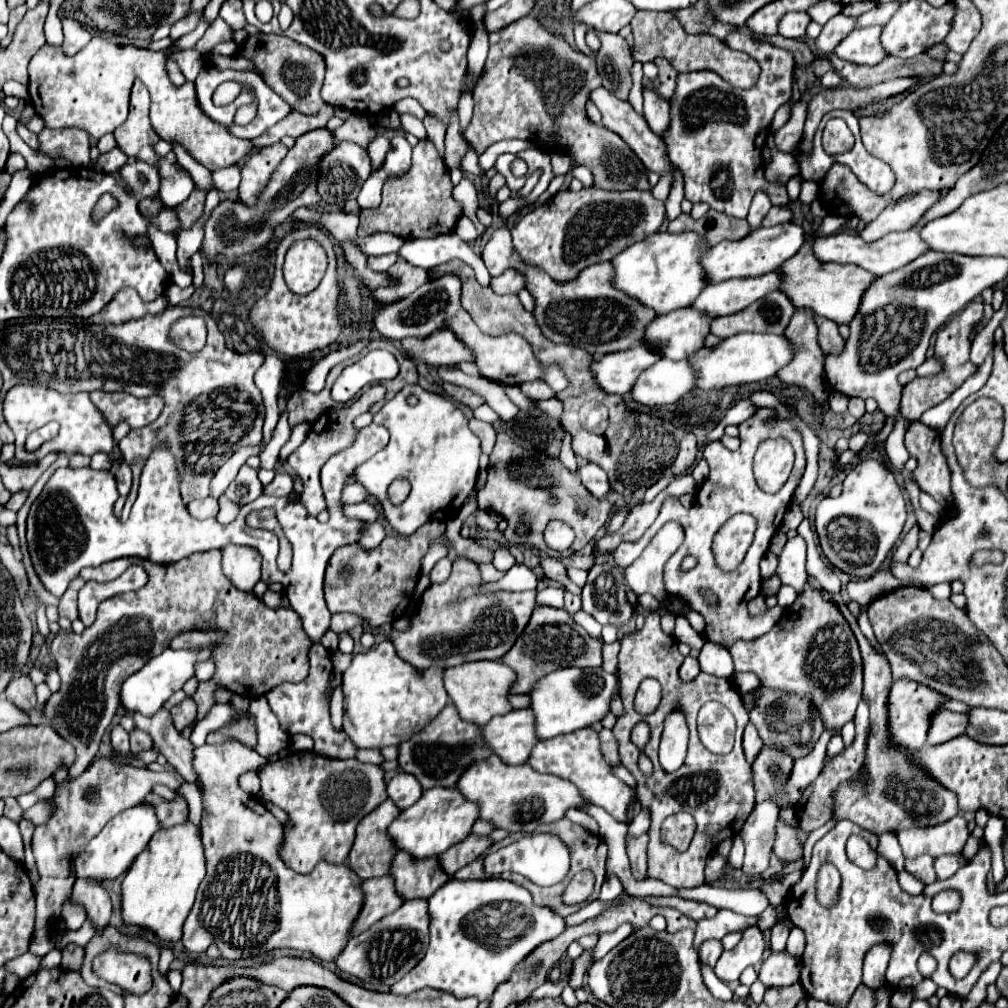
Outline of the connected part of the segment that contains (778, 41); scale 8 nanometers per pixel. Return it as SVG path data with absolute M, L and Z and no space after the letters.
M774 35L774 37L768 37L770 45L778 45L778 47L784 47L788 51L794 53L794 59L798 65L808 65L812 61L812 53L808 49L808 45L804 41L798 41L798 39L786 39L782 35Z

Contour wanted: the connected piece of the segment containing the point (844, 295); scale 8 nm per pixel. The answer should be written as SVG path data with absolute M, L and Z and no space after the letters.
M806 239L802 249L790 257L782 267L782 291L792 299L796 307L810 307L816 315L822 315L830 321L850 323L854 313L858 313L858 305L862 303L862 293L870 287L870 281L878 277L858 265L836 265L836 263L820 263L814 257L812 243Z

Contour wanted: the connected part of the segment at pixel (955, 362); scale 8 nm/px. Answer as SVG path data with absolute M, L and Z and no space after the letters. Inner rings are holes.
M972 301L966 309L962 309L948 325L944 325L938 333L936 333L936 355L944 361L944 371L938 377L920 377L910 381L910 385L904 387L902 391L902 413L914 421L920 419L925 411L930 407L942 403L948 395L952 395L970 375L974 375L978 371L978 367L970 361L970 331L972 327L982 319L982 309L984 305L980 301Z

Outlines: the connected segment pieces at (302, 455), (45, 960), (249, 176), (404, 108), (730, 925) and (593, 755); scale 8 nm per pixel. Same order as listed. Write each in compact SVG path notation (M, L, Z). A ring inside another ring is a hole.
M382 385L370 387L370 389L368 389L366 393L362 393L350 407L340 407L340 409L336 409L336 419L330 419L320 431L316 431L316 423L314 423L314 425L310 427L310 433L308 433L308 437L304 439L304 443L288 457L290 467L296 471L296 475L302 479L302 485L304 485L304 491L302 491L302 495L300 495L298 499L300 499L300 503L308 509L310 515L316 517L320 511L326 509L324 493L322 493L322 487L320 487L320 469L322 469L322 465L324 465L334 453L338 453L338 451L350 447L350 445L356 441L358 429L354 429L354 419L356 419L358 415L366 413L372 403L380 401L380 399L384 397L384 391L386 391L386 389L384 389Z
M55 948L42 958L40 969L52 969L54 967L59 967L61 959L61 951Z
M282 143L254 151L242 165L242 183L240 183L240 201L254 207L262 189L268 185L274 169L286 157L288 149Z
M406 97L406 99L402 99L402 101L398 101L394 107L392 107L396 113L412 113L412 115L416 115L418 119L424 119L426 117L426 111L422 109L422 105L416 101L416 99L412 99L412 97Z
M720 909L716 917L698 921L698 927L694 933L694 947L698 949L698 945L706 939L722 939L728 933L744 931L754 925L758 925L756 917L746 917L746 915L738 915L734 911L728 911L728 909Z
M586 727L586 729L576 729L574 733L566 733L566 735L558 735L552 737L550 741L540 741L530 759L526 761L528 765L532 765L536 771L540 773L552 773L556 777L568 779L572 781L582 797L602 809L606 809L616 821L620 823L630 823L628 817L628 809L636 805L636 789L628 787L624 781L620 781L614 773L612 767L604 761L602 751L600 751L600 741L598 741L598 731L594 727Z

